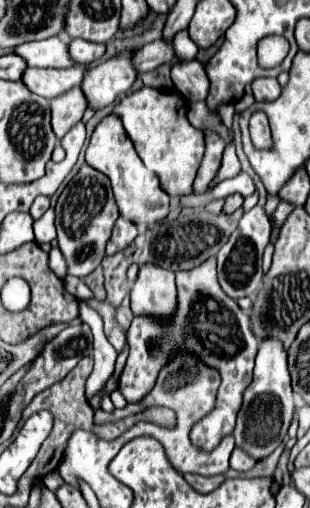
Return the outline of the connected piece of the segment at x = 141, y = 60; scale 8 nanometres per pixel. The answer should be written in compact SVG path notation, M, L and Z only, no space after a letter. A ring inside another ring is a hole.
M159 39L159 41L147 43L143 49L135 51L133 63L135 63L135 69L137 69L139 73L145 73L145 71L157 69L157 67L163 65L163 63L175 65L175 63L179 63L179 57L175 55L171 43L165 43L163 39Z

